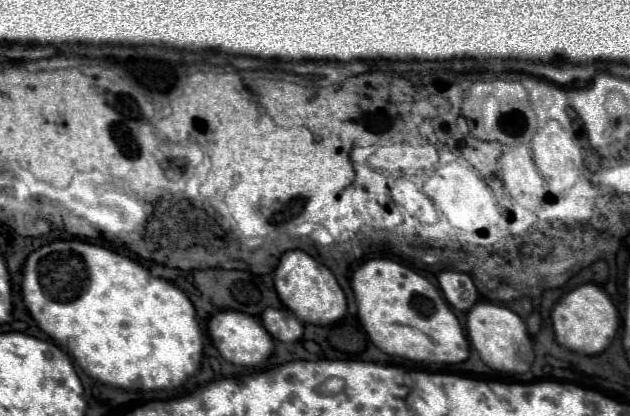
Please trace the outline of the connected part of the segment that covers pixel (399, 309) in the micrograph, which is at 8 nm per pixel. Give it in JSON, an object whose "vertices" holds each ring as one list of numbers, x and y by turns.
{"vertices":[[391,258,368,259,352,275,352,289,358,303,358,319,370,341,388,355,398,355,410,361,426,363,462,363,468,359,468,339,460,321,450,311,442,293,413,268]]}

